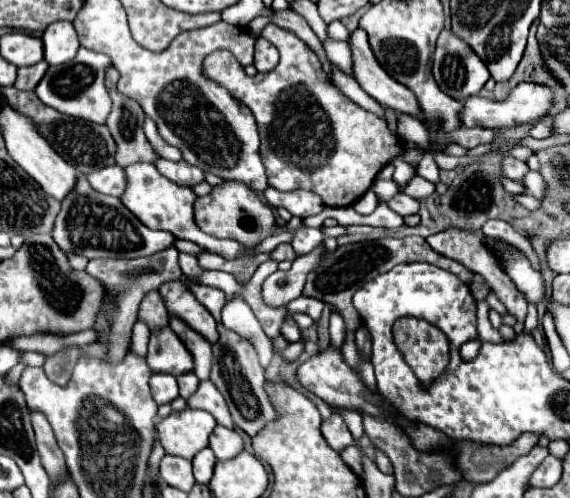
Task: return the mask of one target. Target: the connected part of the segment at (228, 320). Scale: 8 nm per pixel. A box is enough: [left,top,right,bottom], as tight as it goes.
[222,300,274,370]

